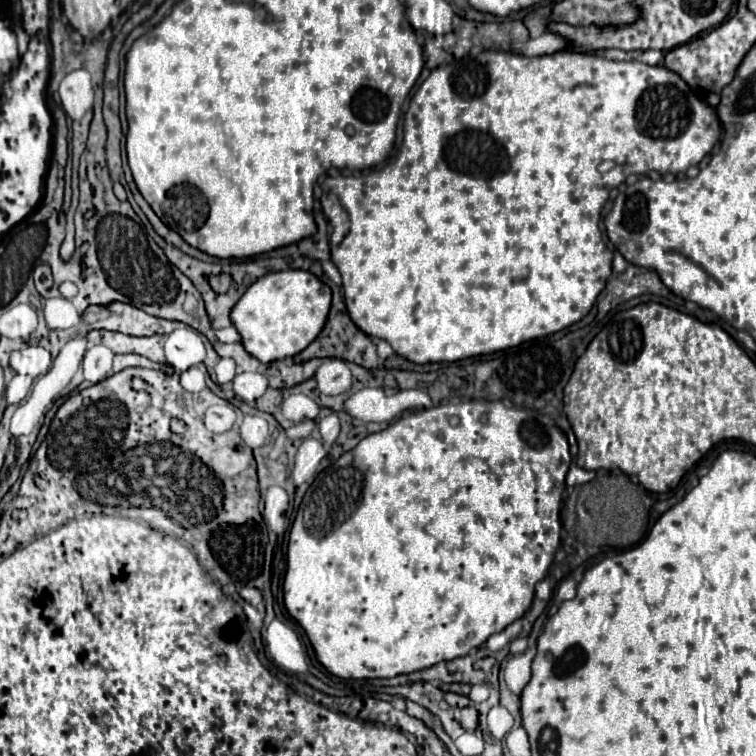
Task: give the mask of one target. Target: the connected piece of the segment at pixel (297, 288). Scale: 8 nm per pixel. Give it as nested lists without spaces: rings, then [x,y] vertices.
[[[302,269],[274,271],[256,279],[232,307],[230,319],[242,337],[244,349],[262,363],[294,357],[304,351],[322,331],[332,293],[316,275]]]

